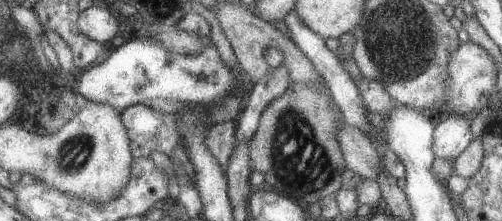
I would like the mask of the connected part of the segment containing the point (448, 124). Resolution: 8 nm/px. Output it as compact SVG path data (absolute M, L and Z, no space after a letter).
M449 115L434 120L432 151L436 157L454 161L471 142L471 118Z

